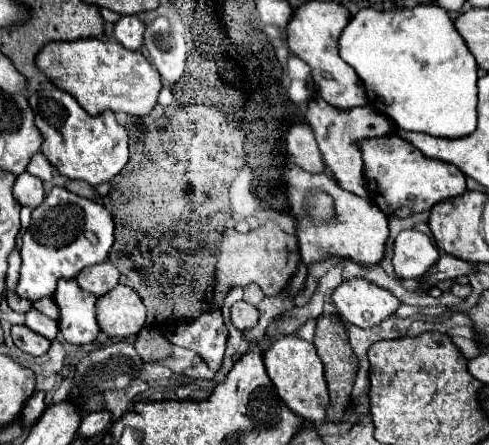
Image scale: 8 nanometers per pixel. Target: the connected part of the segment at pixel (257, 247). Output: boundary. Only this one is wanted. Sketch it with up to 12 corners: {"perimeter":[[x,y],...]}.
{"perimeter":[[268,221],[226,229],[212,302],[232,287],[278,295],[300,263],[298,239]]}

